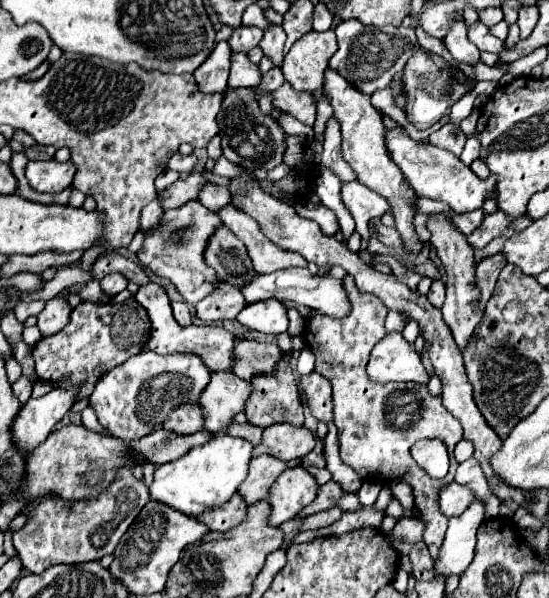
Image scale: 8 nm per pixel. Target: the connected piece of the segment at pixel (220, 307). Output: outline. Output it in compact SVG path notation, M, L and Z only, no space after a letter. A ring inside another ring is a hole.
M222 285L218 291L212 291L208 297L198 301L196 317L202 321L222 321L236 319L236 315L246 307L246 301L238 287Z

